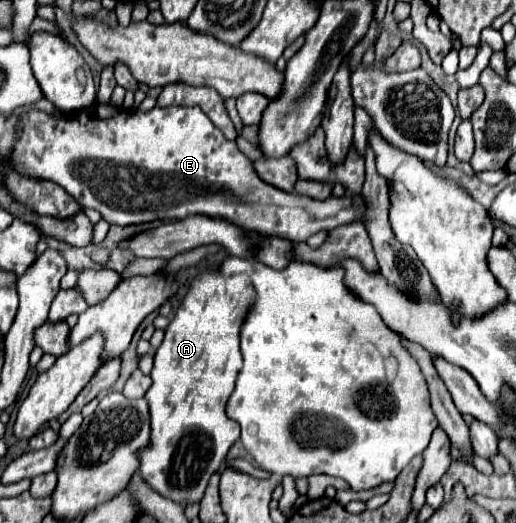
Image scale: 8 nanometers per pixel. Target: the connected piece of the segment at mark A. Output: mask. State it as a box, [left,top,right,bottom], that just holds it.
[138,267,254,503]

